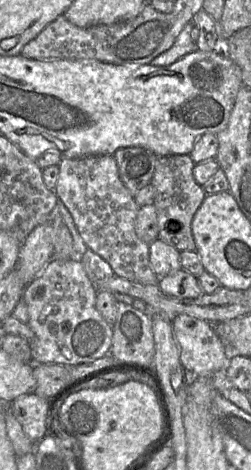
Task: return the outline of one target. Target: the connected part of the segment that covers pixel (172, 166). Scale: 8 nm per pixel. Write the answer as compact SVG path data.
M189 154L159 157L151 180L154 188L153 203L158 218L158 239L173 246L178 251L195 251L192 234L193 217L207 195L203 186L193 176L194 161Z

